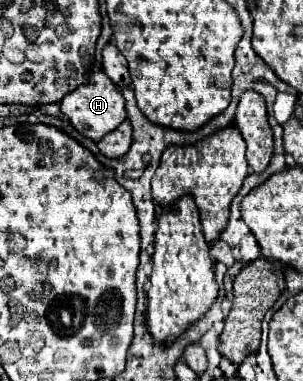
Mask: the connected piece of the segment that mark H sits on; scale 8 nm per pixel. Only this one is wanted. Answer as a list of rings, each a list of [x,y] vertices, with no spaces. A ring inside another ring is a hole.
[[[102,70],[90,72],[88,82],[80,84],[76,90],[72,90],[72,94],[66,94],[60,102],[60,110],[80,134],[84,134],[86,138],[94,142],[98,142],[104,134],[118,128],[120,122],[126,118],[124,96],[118,92],[118,88],[112,84],[112,80]]]

